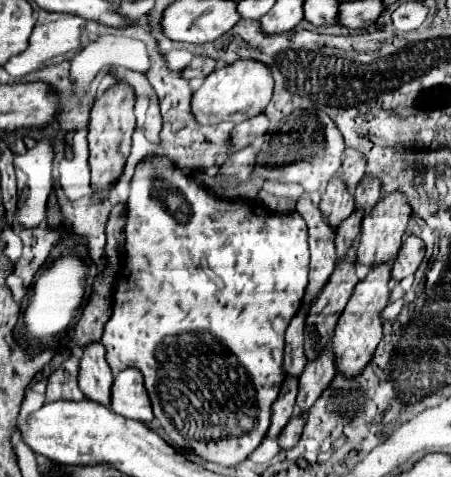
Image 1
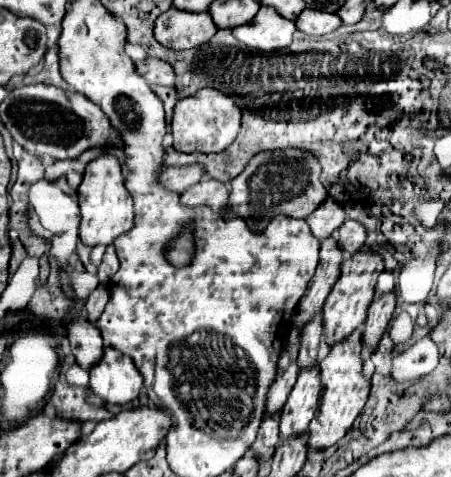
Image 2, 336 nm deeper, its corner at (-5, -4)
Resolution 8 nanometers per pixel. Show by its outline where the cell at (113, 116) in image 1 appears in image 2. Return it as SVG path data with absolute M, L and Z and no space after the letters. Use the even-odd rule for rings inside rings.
M102 154L100 158L92 160L86 166L82 184L78 188L78 200L80 200L80 240L88 246L94 248L98 244L108 246L112 244L118 236L134 228L134 208L132 208L132 196L124 186L122 180L122 168L120 162L114 154Z

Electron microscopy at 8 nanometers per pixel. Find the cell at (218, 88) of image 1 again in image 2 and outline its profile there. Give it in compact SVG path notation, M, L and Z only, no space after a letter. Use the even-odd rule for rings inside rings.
M210 88L198 90L194 96L178 100L174 108L170 124L170 134L174 138L172 146L178 152L222 152L234 142L240 130L240 118L242 110L230 96L224 96L222 92Z

